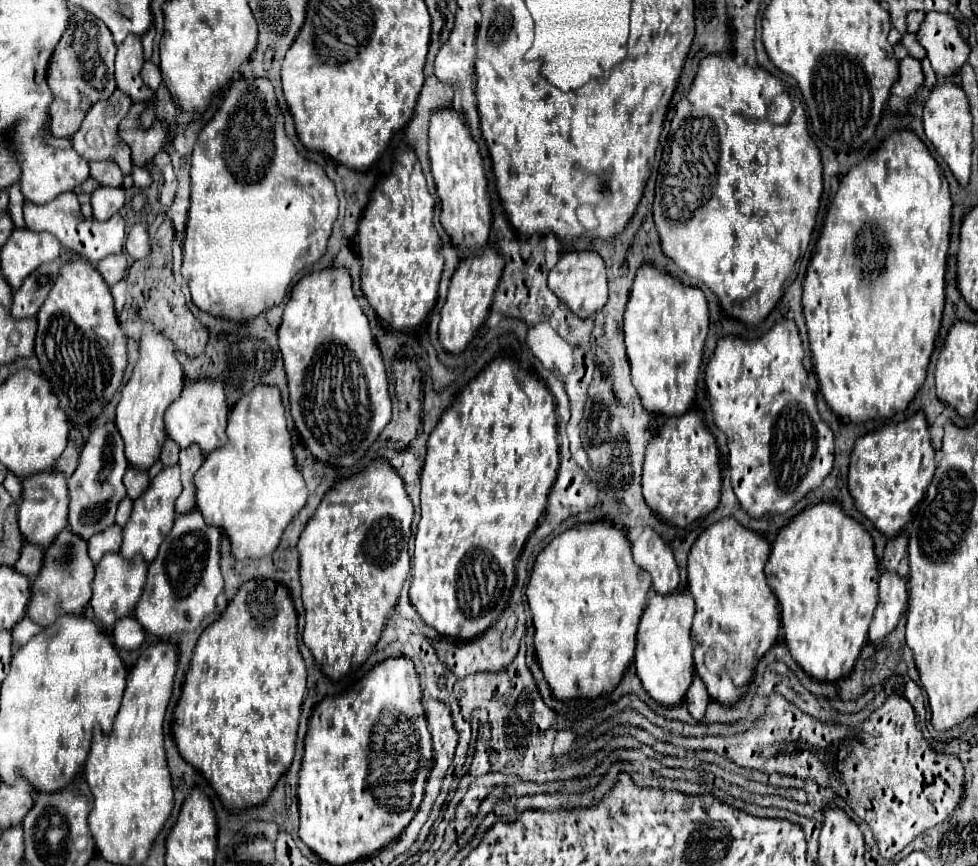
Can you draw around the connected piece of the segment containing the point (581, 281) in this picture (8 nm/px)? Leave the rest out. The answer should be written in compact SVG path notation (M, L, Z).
M563 252L557 266L549 272L549 288L563 300L579 318L595 316L607 302L605 262L597 252Z

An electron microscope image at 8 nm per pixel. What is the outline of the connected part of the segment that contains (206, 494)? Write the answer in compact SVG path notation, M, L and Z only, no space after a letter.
M255 386L245 394L229 414L227 444L211 452L199 472L195 474L197 508L209 526L217 526L231 542L231 556L235 560L263 558L275 552L281 534L295 514L307 504L307 486L295 466L295 454L291 448L291 434L287 430L285 406L281 404L281 392L277 386Z

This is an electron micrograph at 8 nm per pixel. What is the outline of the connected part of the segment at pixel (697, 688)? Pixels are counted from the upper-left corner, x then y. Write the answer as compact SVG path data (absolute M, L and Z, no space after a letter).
M695 674L693 684L691 684L691 688L687 690L687 708L689 708L689 714L691 714L695 720L701 720L701 718L705 716L707 704L709 704L707 690L705 690L703 682L699 680L699 676Z

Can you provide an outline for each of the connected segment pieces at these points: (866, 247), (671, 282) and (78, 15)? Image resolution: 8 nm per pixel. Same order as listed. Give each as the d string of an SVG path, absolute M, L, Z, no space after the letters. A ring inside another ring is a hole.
M909 130L893 132L877 152L841 178L803 286L811 360L833 414L849 422L891 418L903 412L919 392L941 328L949 228L947 178L929 148Z
M643 264L635 276L627 310L625 310L625 344L631 364L633 386L637 388L647 412L663 416L681 416L691 410L697 390L697 376L703 358L703 346L709 332L709 312L705 294L699 288L685 286L671 274Z
M77 10L69 18L69 26L63 32L59 44L55 46L47 68L47 82L55 94L55 102L51 106L51 134L55 138L73 136L79 130L87 110L99 98L107 98L113 94L115 52L117 46L113 42L111 30L99 18L95 18L95 14Z

